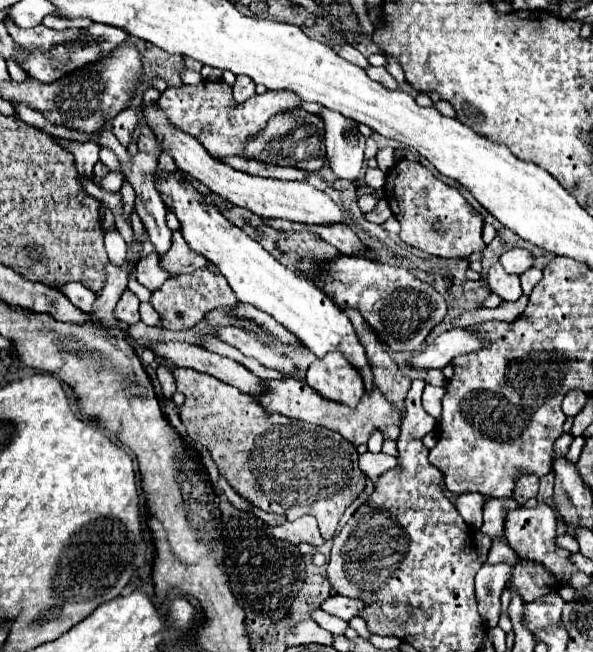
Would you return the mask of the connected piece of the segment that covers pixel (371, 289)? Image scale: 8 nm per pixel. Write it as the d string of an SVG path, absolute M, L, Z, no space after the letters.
M339 256L337 262L331 264L333 266L325 268L325 274L321 276L325 280L325 290L329 294L333 292L333 298L339 304L357 308L379 340L393 352L421 350L429 332L447 314L445 298L405 268L355 256Z

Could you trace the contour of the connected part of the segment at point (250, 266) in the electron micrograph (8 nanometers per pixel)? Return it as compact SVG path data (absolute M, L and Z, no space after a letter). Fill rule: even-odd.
M171 172L165 178L157 178L157 190L161 192L165 206L179 218L181 234L187 244L219 268L239 302L253 304L255 308L273 316L281 326L291 330L317 358L323 358L333 350L343 352L345 358L361 372L365 388L373 386L365 350L359 344L349 318L331 302L331 298L317 290L317 286L313 286L309 280L297 276L293 270L277 262L259 242L251 240L245 232L231 224L215 206L205 204L203 196L191 184L181 180L177 172Z

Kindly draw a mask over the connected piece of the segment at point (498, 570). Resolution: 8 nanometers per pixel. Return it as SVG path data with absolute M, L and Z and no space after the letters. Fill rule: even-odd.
M505 563L484 564L475 576L475 596L479 604L479 614L483 622L493 628L499 622L501 614L501 592L511 577L510 566Z

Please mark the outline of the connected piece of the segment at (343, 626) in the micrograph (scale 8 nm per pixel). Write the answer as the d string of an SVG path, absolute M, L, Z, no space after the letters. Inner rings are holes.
M315 610L311 618L313 618L315 622L319 622L319 626L323 626L325 630L329 630L329 632L333 632L333 634L339 634L339 636L343 636L345 630L349 628L349 622L337 618L337 616L331 616L331 614L323 612L323 610Z

